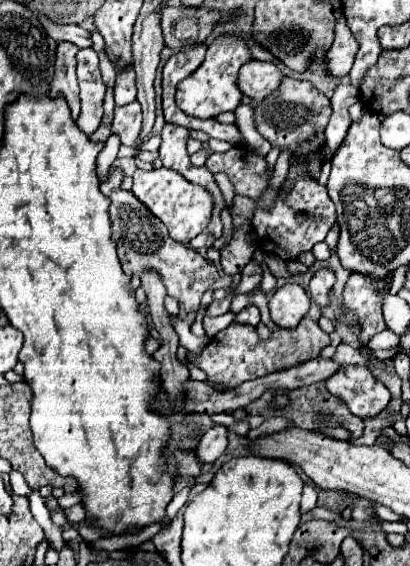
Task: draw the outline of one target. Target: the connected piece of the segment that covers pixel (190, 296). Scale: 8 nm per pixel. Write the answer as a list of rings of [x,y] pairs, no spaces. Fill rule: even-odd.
[[[110,169],[110,173],[100,181],[100,191],[110,197],[110,221],[112,221],[112,241],[118,247],[118,259],[128,277],[142,277],[142,269],[154,269],[162,277],[168,295],[174,297],[186,311],[198,311],[204,291],[218,279],[218,269],[202,257],[192,247],[178,243],[166,231],[166,225],[154,217],[144,205],[136,201],[132,191],[122,189],[124,173],[120,169]]]

